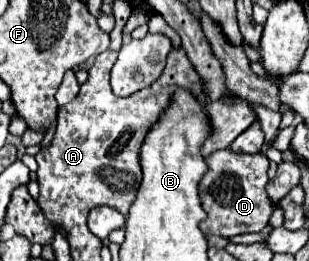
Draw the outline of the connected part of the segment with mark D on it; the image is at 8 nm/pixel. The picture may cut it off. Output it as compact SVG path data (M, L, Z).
M217 150L205 158L207 172L199 182L199 198L207 218L199 224L203 234L217 234L231 238L247 232L263 232L273 212L271 200L265 192L269 160L265 154L233 154L227 150Z

